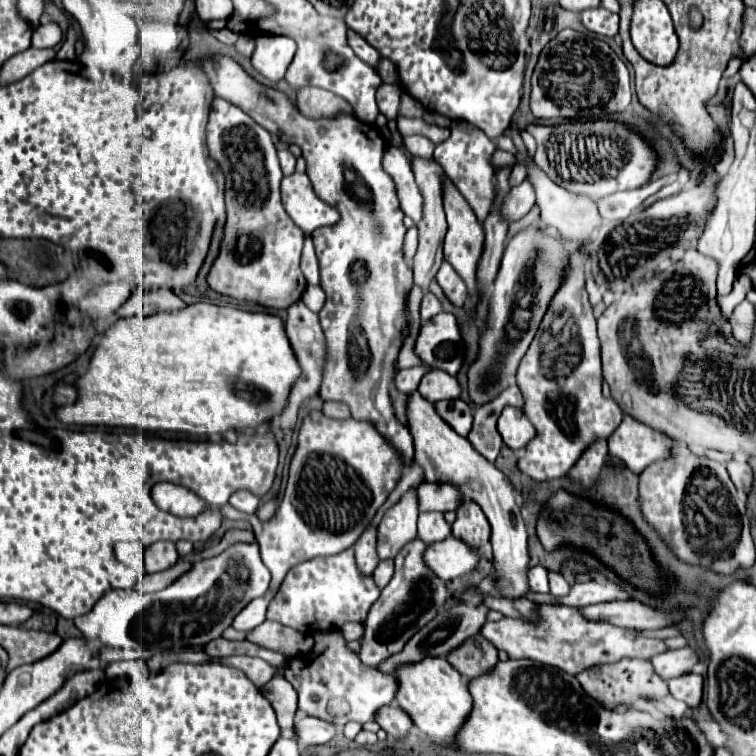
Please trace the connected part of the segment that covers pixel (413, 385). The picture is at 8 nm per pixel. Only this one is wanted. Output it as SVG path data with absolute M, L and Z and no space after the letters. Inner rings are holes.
M421 364L421 366L415 366L415 368L407 368L407 370L399 370L397 376L395 376L397 390L401 390L403 394L407 394L411 390L417 390L423 374L427 374L427 372L429 372L427 364Z

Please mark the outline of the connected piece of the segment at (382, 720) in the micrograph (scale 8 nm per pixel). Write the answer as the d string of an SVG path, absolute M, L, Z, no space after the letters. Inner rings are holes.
M383 706L381 710L377 710L375 722L393 738L403 738L413 726L411 718L399 706Z

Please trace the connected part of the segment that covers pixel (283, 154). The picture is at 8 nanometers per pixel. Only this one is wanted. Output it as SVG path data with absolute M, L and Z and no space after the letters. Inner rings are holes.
M281 150L279 152L279 160L281 160L281 170L285 176L295 172L295 156L289 150Z

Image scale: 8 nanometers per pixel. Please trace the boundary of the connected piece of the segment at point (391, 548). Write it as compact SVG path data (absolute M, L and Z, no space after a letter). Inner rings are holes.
M413 486L385 512L379 524L377 552L381 560L395 558L397 552L417 536L417 514L417 486Z

